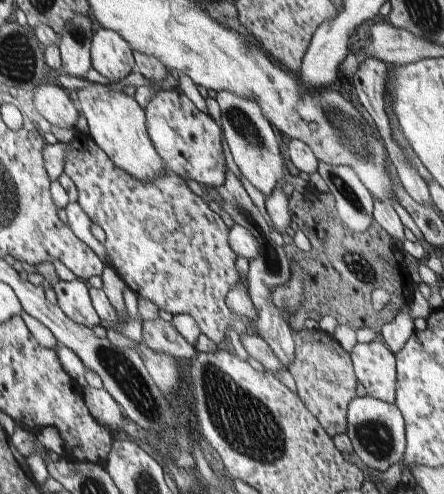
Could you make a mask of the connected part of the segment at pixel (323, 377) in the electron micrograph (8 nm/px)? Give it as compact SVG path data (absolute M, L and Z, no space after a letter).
M321 328L302 329L294 333L293 340L295 341L295 359L288 370L296 382L296 394L332 438L345 433L347 410L350 401L356 397L357 384L351 354L342 348L333 335L329 335Z

